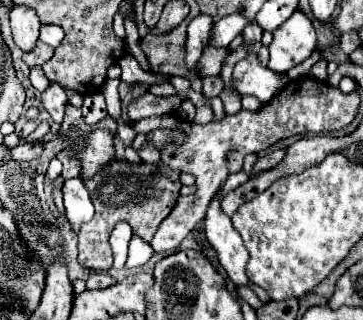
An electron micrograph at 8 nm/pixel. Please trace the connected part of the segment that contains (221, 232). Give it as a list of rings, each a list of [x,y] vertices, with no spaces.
[[[240,171],[232,177],[228,177],[228,181],[222,185],[220,193],[216,193],[216,197],[210,201],[206,217],[204,217],[204,227],[206,227],[206,237],[212,243],[212,247],[218,251],[218,259],[220,265],[224,267],[224,271],[228,273],[228,277],[236,283],[236,285],[246,285],[248,277],[246,277],[246,261],[248,261],[248,251],[242,245],[242,237],[240,233],[234,229],[230,217],[222,211],[222,199],[234,191],[238,185],[246,183],[250,179],[248,173]]]

